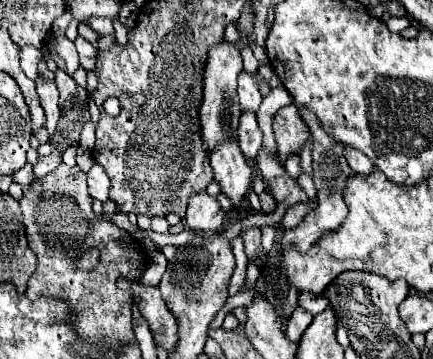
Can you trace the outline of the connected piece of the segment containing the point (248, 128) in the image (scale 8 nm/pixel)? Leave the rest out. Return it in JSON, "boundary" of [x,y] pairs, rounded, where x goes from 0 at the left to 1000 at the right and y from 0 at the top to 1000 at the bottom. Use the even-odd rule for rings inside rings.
{"boundary":[[[577,306],[559,312],[550,373],[554,373],[559,429],[573,435],[573,440],[587,440],[596,429],[600,407],[605,407],[605,362],[596,351],[596,334],[591,334],[587,312],[577,312]]]}

